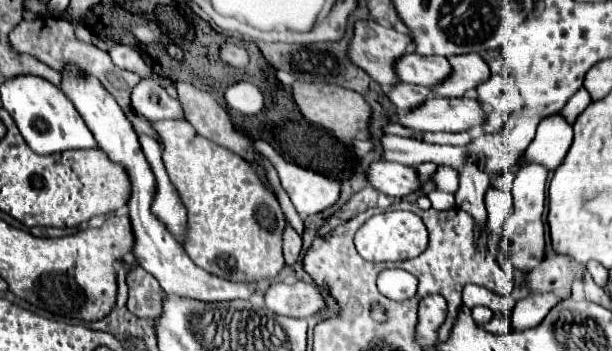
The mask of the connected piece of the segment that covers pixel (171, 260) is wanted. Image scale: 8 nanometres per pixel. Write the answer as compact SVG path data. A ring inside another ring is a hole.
M67 64L61 70L59 88L73 102L77 112L83 116L83 120L91 128L99 148L113 162L123 164L131 178L133 192L131 192L131 200L127 206L131 210L129 216L131 216L133 234L135 234L135 248L133 248L135 260L159 280L161 288L167 294L173 294L179 298L193 298L193 300L201 300L201 302L225 302L225 300L249 298L253 294L253 290L257 288L255 284L231 284L229 280L223 280L223 278L209 274L207 270L195 266L189 260L189 256L185 254L185 250L181 250L179 244L175 244L175 238L167 232L167 228L163 228L163 224L159 224L159 220L151 214L151 200L155 194L155 178L151 176L151 168L143 156L143 150L137 140L137 132L133 130L133 124L127 120L125 112L115 102L115 98L103 88L103 84L95 76L91 76L91 74L87 76L87 72L75 68L73 64Z

